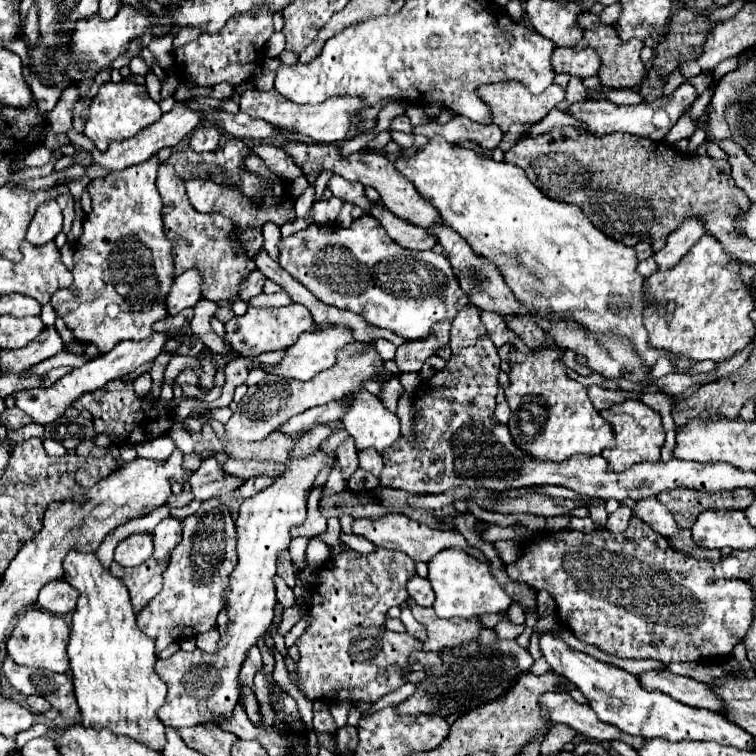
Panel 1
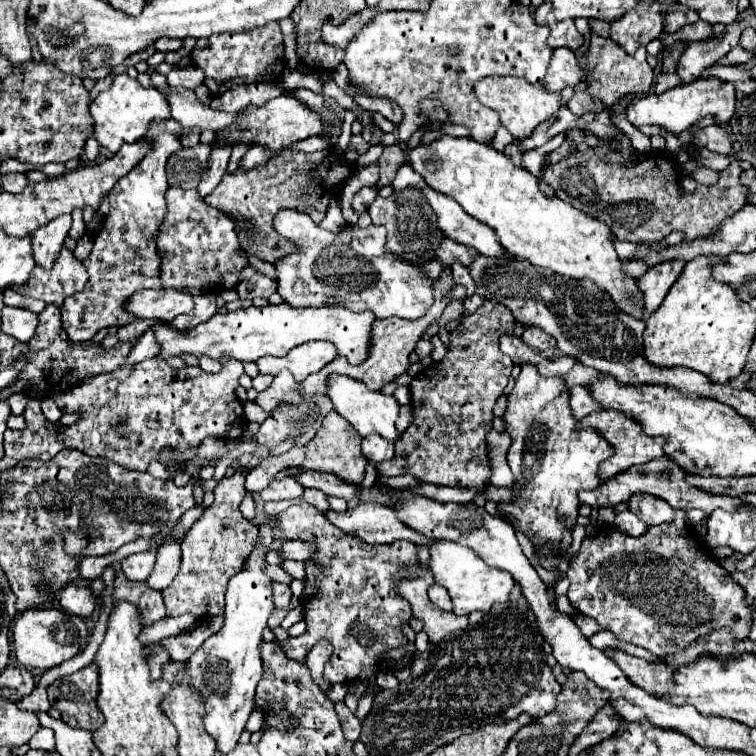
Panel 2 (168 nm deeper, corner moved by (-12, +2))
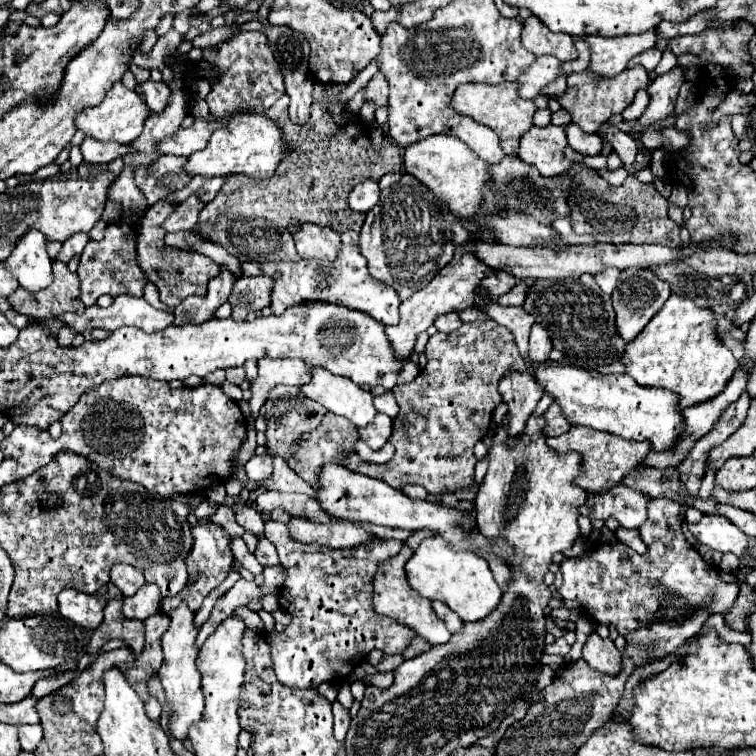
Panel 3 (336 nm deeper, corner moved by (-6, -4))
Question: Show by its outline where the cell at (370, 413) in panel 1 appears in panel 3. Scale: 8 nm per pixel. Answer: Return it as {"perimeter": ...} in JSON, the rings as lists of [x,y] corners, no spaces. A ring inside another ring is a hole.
{"perimeter":[[[312,368],[312,380],[302,386],[302,392],[322,404],[328,412],[344,416],[356,426],[370,424],[378,414],[370,392],[362,390],[352,380],[326,372],[324,368]]]}

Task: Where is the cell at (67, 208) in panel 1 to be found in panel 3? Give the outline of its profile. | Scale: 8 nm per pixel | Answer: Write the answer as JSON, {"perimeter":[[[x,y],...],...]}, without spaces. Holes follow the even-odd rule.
{"perimeter":[[[74,234],[72,238],[68,238],[68,240],[62,244],[62,250],[58,252],[58,260],[68,262],[72,256],[76,256],[76,254],[80,254],[80,252],[84,250],[86,242],[88,242],[88,236],[86,236],[86,234]]]}

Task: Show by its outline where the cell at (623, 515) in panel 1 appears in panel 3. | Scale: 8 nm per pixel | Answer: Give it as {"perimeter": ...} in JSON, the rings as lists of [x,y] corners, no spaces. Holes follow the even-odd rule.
{"perimeter":[[[620,526],[614,534],[616,534],[616,538],[618,538],[622,544],[630,546],[634,552],[638,552],[638,554],[644,554],[644,552],[646,552],[646,544],[642,542],[642,536],[640,536],[638,530],[626,530],[626,528]]]}

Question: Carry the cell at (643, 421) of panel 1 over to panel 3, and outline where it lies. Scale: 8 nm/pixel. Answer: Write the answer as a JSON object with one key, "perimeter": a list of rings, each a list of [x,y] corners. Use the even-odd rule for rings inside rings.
{"perimeter":[[[572,426],[566,434],[562,434],[558,438],[548,438],[546,444],[550,444],[550,448],[554,448],[556,452],[576,450],[582,454],[586,472],[578,478],[578,486],[586,488],[586,492],[590,492],[590,494],[596,494],[596,492],[602,492],[602,490],[608,490],[610,486],[614,486],[618,480],[622,480],[622,476],[630,474],[652,450],[650,442],[624,440],[610,432],[600,432],[600,430],[586,428],[586,426]]]}

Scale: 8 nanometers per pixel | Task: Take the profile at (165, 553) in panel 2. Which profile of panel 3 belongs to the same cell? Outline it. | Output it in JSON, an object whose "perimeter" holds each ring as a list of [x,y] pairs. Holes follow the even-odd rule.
{"perimeter":[[[146,582],[134,596],[124,598],[124,616],[144,620],[160,610],[160,600],[158,584]]]}

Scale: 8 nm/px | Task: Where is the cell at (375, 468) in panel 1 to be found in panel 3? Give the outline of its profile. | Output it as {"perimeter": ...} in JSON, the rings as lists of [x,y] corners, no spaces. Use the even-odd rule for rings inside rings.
{"perimeter":[[[378,414],[374,418],[374,422],[370,422],[364,428],[358,428],[360,438],[372,448],[372,450],[380,450],[392,436],[392,418],[386,414]]]}

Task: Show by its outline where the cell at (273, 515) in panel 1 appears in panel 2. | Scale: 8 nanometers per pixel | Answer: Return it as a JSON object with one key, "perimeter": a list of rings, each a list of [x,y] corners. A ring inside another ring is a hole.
{"perimeter":[[[272,516],[268,526],[260,524],[260,540],[252,554],[248,556],[248,568],[230,578],[226,590],[226,608],[224,608],[224,624],[222,628],[210,636],[188,660],[188,670],[180,674],[180,682],[186,682],[202,692],[206,716],[204,726],[208,734],[218,744],[222,754],[228,754],[236,748],[238,738],[246,726],[246,720],[254,706],[254,690],[262,676],[262,660],[260,660],[260,642],[262,630],[266,628],[266,620],[274,610],[270,578],[264,574],[266,552],[274,542],[274,526],[278,516]]]}

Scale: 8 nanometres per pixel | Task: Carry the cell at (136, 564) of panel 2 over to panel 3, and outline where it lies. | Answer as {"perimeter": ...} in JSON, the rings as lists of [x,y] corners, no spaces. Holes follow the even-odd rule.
{"perimeter":[[[114,564],[110,570],[110,580],[120,588],[124,596],[136,594],[136,590],[146,582],[142,572],[138,568],[132,568],[130,564]]]}

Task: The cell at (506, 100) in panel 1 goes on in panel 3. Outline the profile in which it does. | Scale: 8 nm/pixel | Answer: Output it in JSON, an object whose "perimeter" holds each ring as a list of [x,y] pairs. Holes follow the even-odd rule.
{"perimeter":[[[504,82],[504,84],[496,84],[496,86],[462,84],[462,86],[456,88],[456,92],[452,96],[452,106],[456,108],[456,112],[468,114],[474,120],[490,126],[498,134],[502,150],[506,154],[516,154],[520,138],[534,126],[532,124],[532,116],[536,112],[536,104],[530,102],[530,100],[520,98],[516,82]]]}

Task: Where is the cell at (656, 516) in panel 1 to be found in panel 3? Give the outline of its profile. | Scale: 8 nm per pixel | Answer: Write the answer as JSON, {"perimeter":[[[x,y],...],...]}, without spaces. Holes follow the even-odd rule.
{"perimeter":[[[614,486],[606,494],[590,496],[582,506],[582,514],[600,520],[614,518],[624,528],[640,528],[648,518],[648,500],[626,486]]]}

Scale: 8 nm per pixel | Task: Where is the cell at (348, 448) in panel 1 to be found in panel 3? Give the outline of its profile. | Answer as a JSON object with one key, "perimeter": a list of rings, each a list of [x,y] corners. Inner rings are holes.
{"perimeter":[[[326,414],[318,432],[310,432],[310,436],[306,436],[306,440],[302,440],[302,448],[294,454],[294,460],[288,460],[288,466],[302,478],[306,480],[314,490],[322,490],[320,484],[320,470],[324,464],[330,462],[340,462],[342,456],[346,454],[354,454],[356,452],[356,442],[360,440],[358,428],[354,424],[350,424],[346,418],[334,416],[334,414]]]}

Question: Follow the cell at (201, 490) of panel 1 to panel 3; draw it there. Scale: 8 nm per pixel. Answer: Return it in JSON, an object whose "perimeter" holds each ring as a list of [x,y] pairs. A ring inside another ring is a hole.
{"perimeter":[[[262,454],[262,456],[252,456],[252,458],[246,462],[244,470],[246,470],[246,474],[248,474],[250,480],[262,482],[262,480],[266,480],[266,478],[272,476],[272,460],[270,460],[270,456],[266,456],[266,454]]]}

